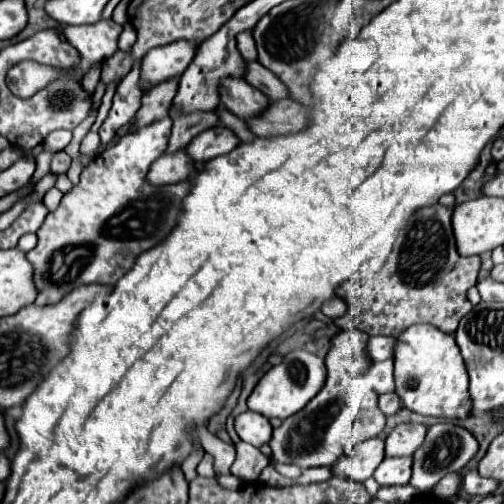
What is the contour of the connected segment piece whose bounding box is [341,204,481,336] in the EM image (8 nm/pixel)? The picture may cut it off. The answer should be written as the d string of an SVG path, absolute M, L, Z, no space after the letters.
M441 204L425 206L413 212L413 218L409 220L415 220L415 222L409 222L401 230L401 234L397 234L397 240L393 244L389 258L385 260L385 266L379 268L377 272L361 274L359 278L343 286L347 294L341 294L341 296L349 306L349 314L355 328L367 332L369 336L377 336L377 334L399 336L411 324L433 324L447 334L453 334L457 330L459 320L471 310L471 302L467 300L467 290L475 286L481 262L477 256L463 258L457 254L457 248L453 242L455 238L451 228L451 214L453 214L453 208L441 206Z

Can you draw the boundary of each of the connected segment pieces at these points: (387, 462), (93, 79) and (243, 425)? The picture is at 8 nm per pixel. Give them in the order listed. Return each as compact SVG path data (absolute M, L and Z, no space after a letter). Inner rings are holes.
M397 456L397 458L385 458L379 468L375 470L373 478L381 486L393 486L393 484L407 484L411 478L411 456Z
M95 63L87 74L85 74L85 78L83 78L83 86L85 86L89 92L93 92L93 90L95 90L95 86L97 86L97 82L99 82L101 67L102 63Z
M247 410L235 418L235 432L243 442L259 448L271 440L273 428L265 416Z

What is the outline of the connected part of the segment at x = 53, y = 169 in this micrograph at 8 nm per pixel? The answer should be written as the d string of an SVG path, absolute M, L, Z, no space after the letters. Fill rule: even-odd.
M57 152L53 158L51 158L51 166L49 166L49 172L51 174L63 174L69 170L69 156L65 152Z

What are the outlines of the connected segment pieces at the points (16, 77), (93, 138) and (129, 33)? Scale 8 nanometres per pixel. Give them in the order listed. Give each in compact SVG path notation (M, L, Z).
M21 62L13 66L7 74L7 86L15 96L29 98L33 96L39 88L47 86L51 80L63 76L61 70L55 70L51 66L43 66L37 62Z
M89 132L89 134L83 138L83 142L81 142L81 154L83 154L83 156L95 156L99 144L101 144L99 134L97 134L97 132Z
M125 24L125 30L123 30L121 38L119 38L119 50L131 50L131 48L133 48L133 42L135 42L135 38L137 38L137 34L135 34L133 26Z

